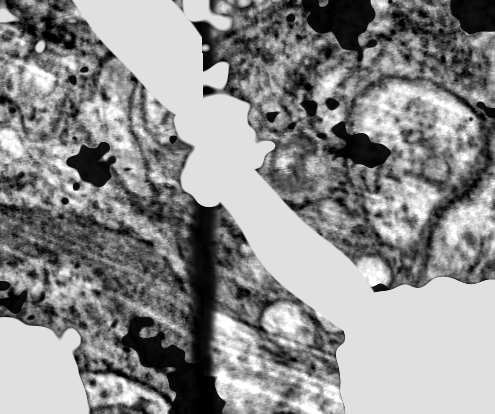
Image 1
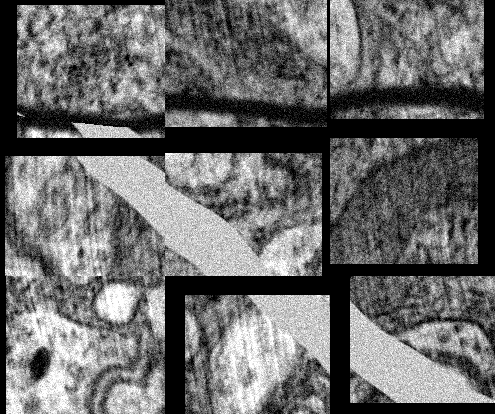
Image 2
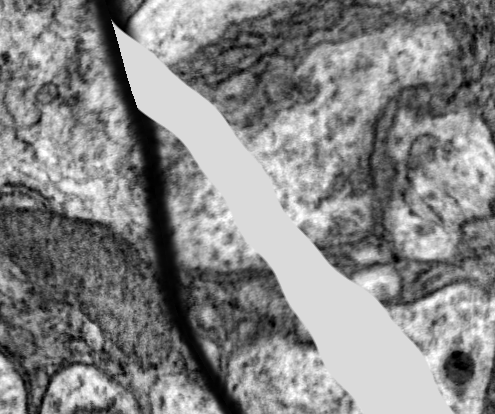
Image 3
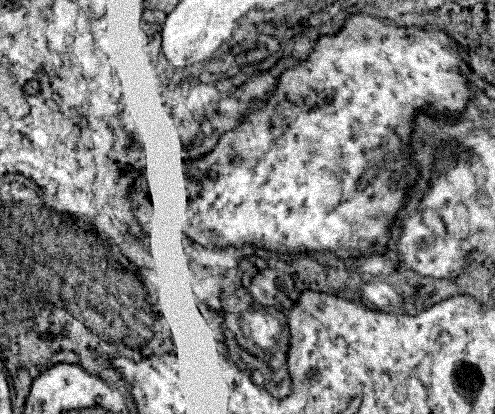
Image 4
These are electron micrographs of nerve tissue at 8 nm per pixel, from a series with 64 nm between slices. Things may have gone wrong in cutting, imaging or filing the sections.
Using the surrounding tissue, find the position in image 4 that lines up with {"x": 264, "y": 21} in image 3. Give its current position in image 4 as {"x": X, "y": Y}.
{"x": 279, "y": 23}

